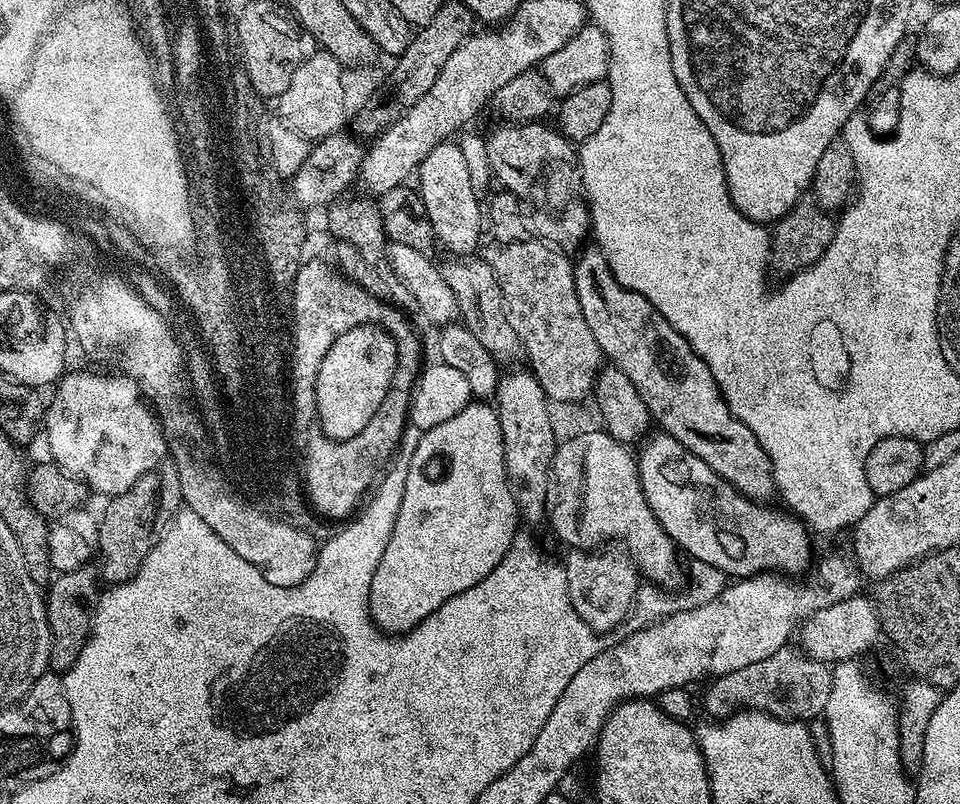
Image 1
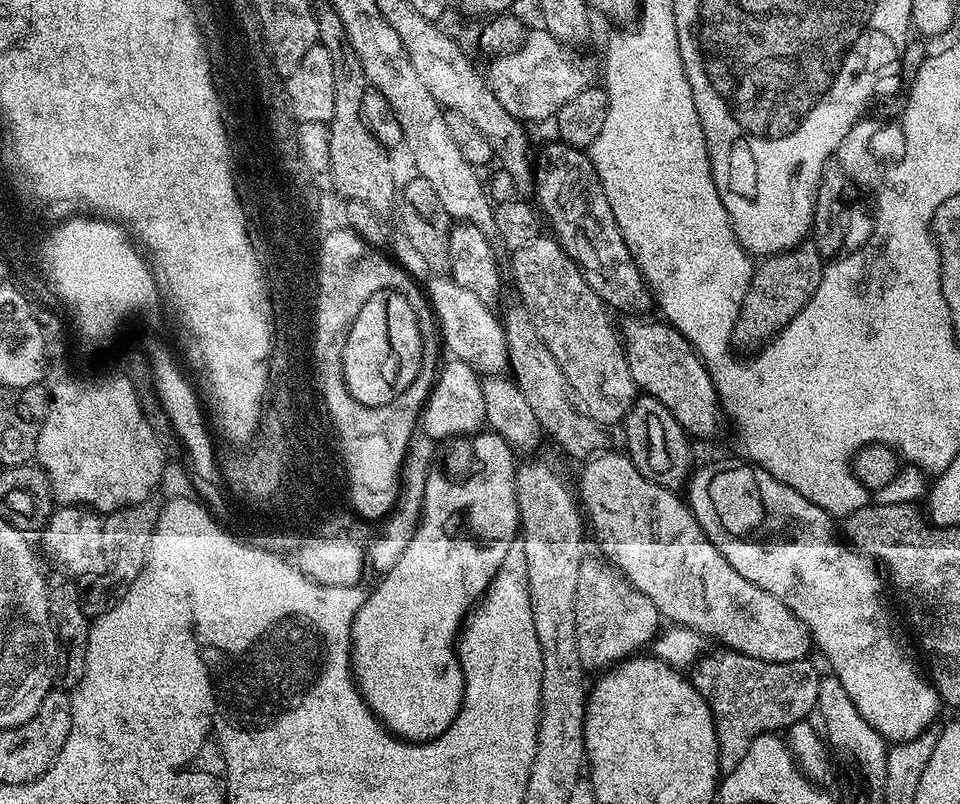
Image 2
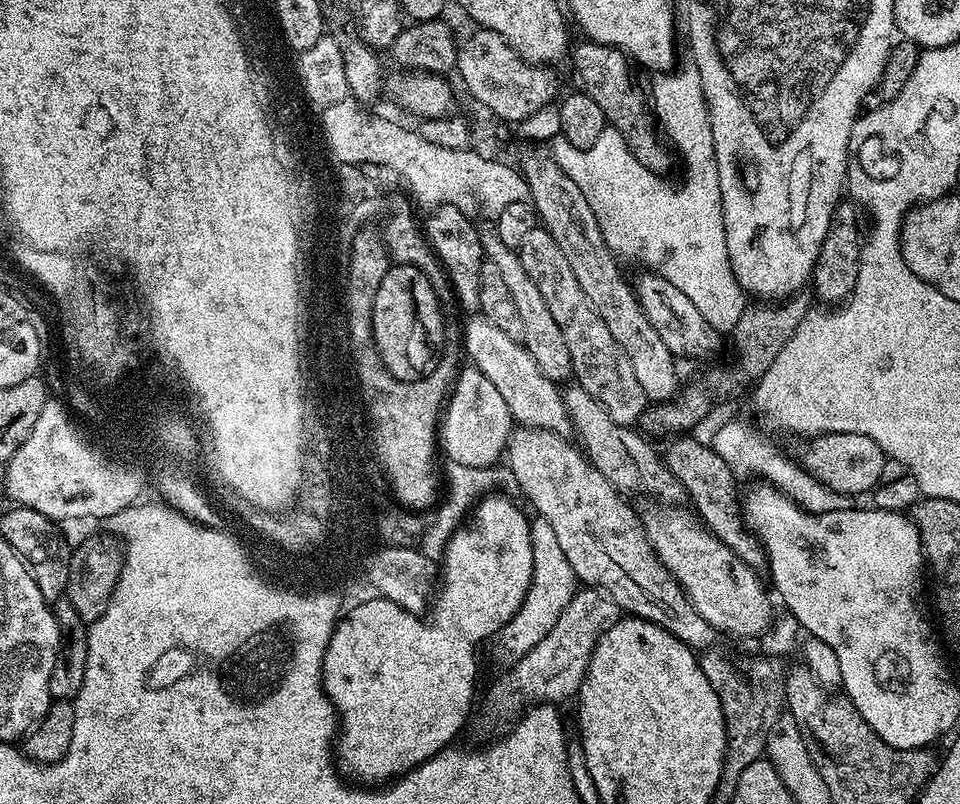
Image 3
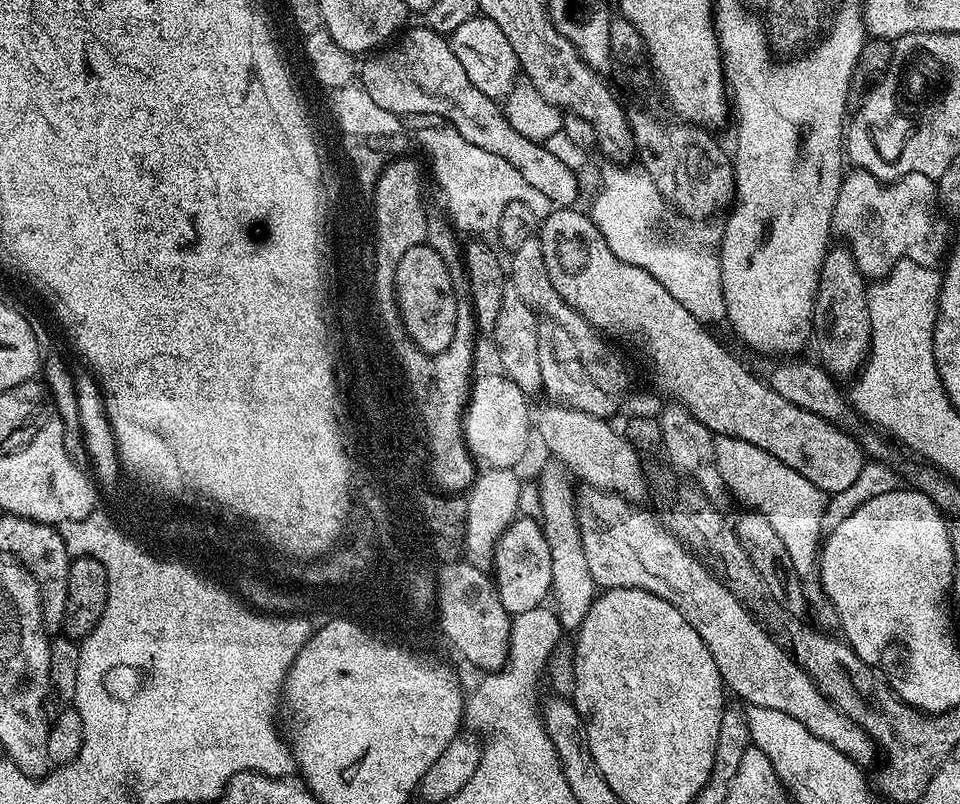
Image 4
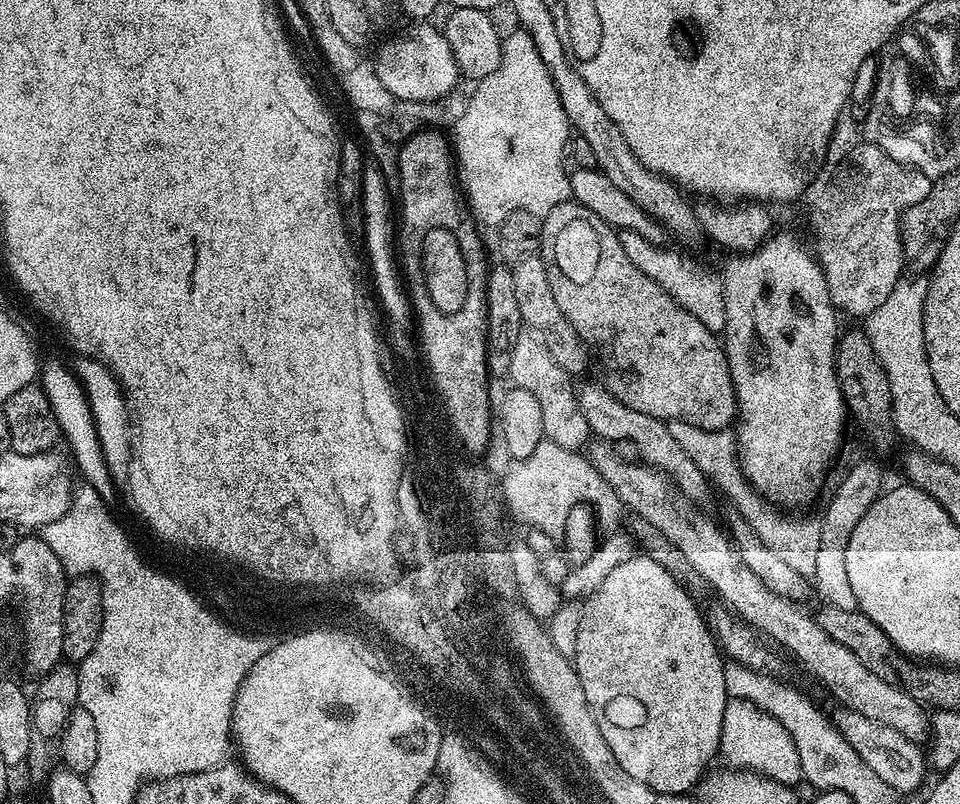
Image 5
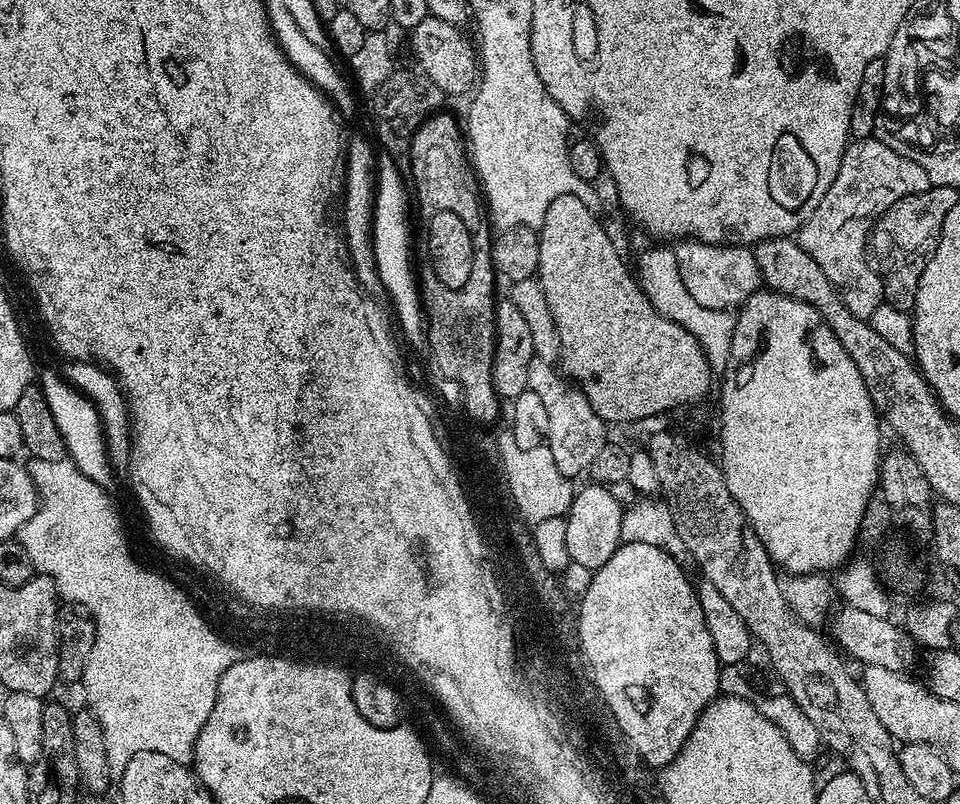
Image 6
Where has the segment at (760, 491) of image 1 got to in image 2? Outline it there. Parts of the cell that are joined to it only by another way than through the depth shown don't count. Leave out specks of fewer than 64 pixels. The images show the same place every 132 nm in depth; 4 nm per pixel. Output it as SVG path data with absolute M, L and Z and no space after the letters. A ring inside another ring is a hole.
M632 314L622 324L622 345L628 359L630 374L641 393L653 396L674 418L689 437L701 436L712 440L726 424L726 417L716 395L716 382L708 373L708 365L701 360L691 342L663 319L647 320L644 314Z

